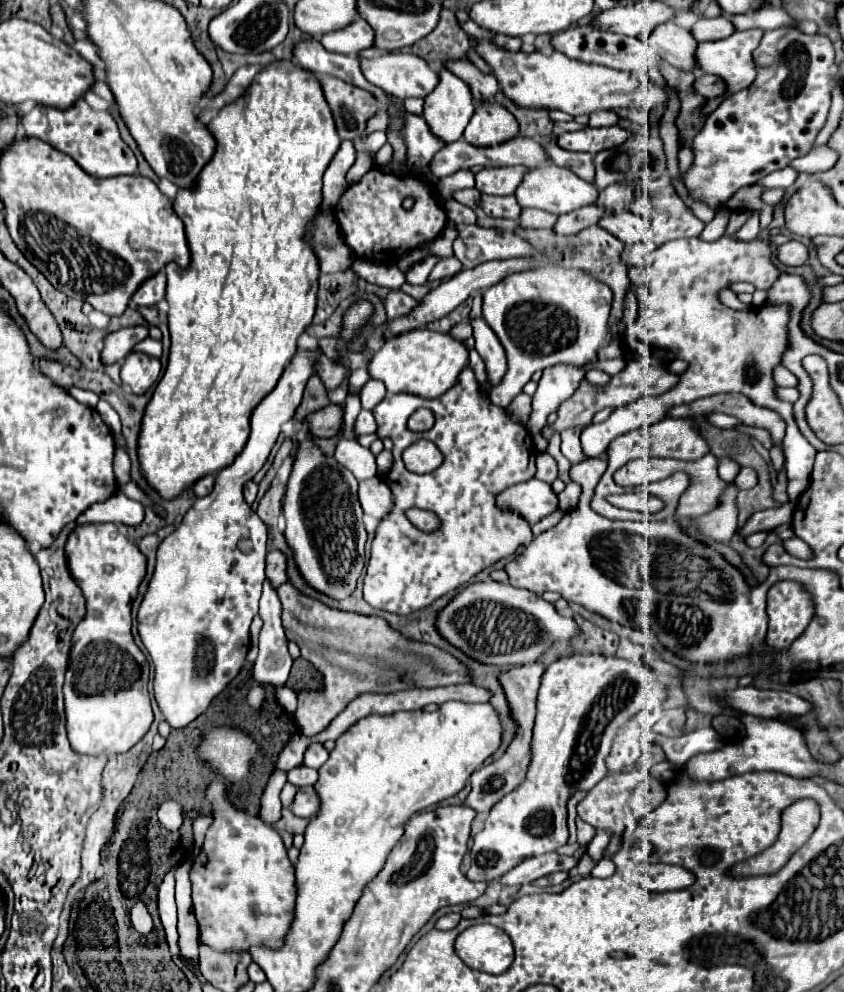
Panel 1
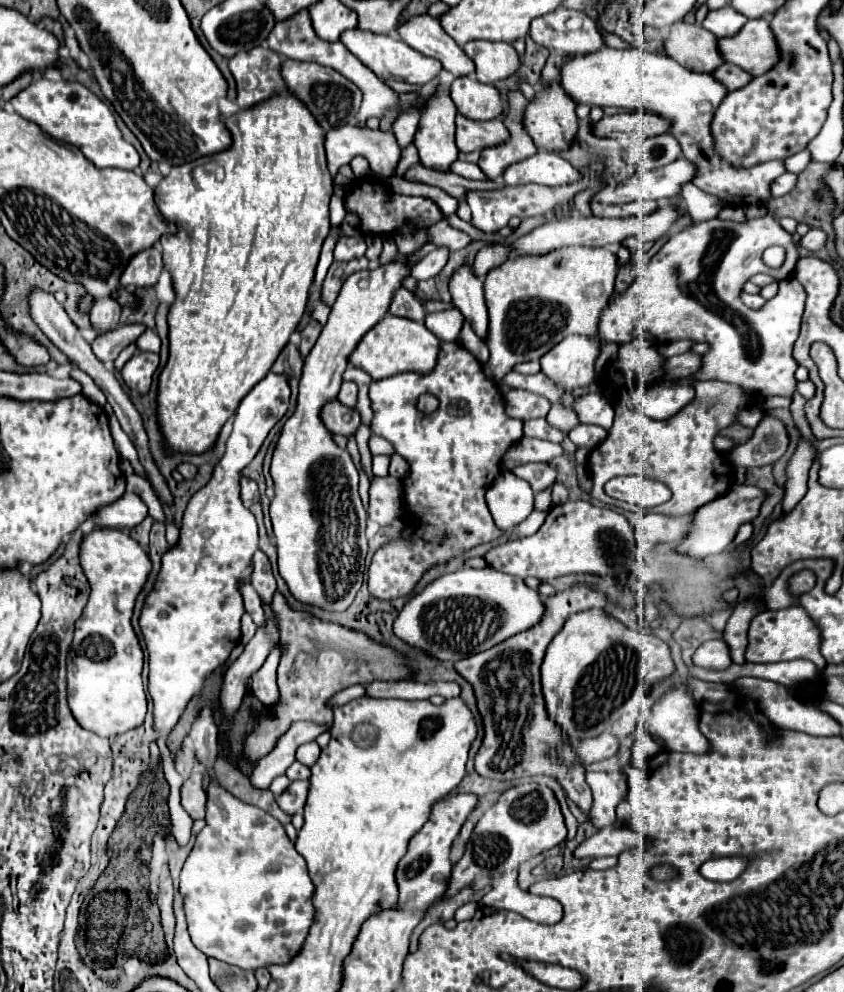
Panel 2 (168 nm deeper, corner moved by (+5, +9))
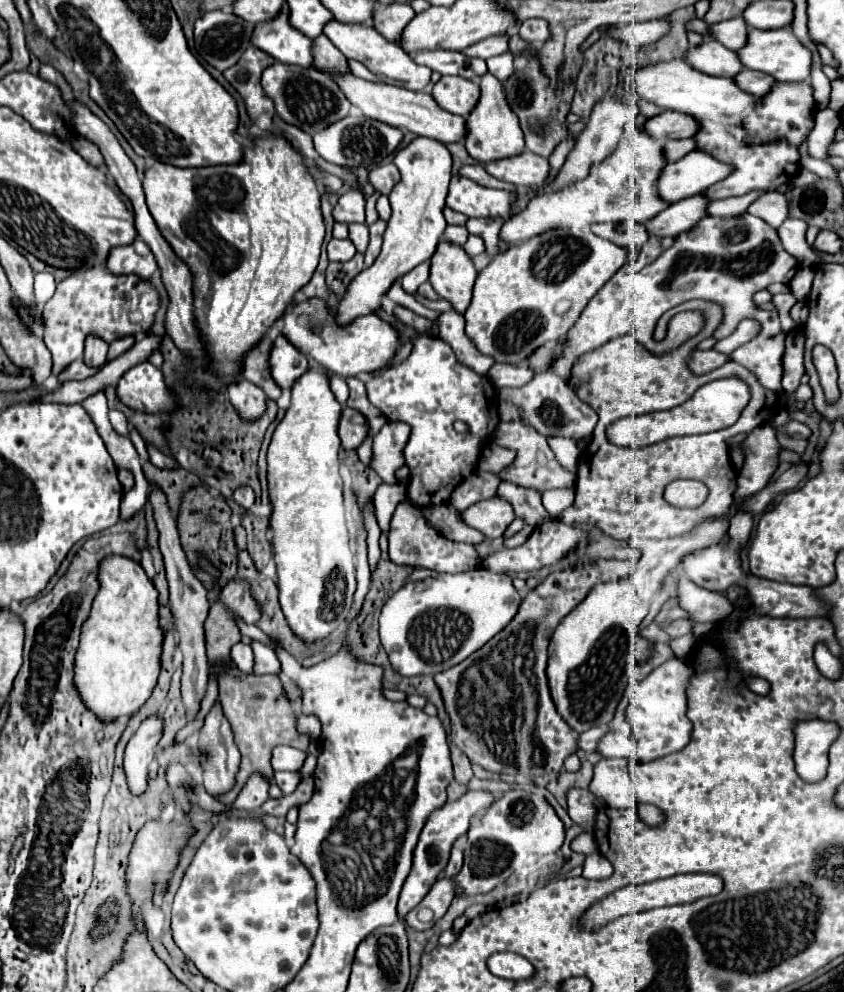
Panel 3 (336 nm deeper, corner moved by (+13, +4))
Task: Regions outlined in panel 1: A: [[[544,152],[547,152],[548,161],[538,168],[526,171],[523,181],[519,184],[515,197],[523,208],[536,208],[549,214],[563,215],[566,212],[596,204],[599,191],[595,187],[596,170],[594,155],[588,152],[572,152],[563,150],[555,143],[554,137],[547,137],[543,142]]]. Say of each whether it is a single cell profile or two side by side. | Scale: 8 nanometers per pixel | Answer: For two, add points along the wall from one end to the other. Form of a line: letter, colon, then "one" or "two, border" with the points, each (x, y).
A: two, border (548, 161), (570, 169), (580, 178), (593, 184)

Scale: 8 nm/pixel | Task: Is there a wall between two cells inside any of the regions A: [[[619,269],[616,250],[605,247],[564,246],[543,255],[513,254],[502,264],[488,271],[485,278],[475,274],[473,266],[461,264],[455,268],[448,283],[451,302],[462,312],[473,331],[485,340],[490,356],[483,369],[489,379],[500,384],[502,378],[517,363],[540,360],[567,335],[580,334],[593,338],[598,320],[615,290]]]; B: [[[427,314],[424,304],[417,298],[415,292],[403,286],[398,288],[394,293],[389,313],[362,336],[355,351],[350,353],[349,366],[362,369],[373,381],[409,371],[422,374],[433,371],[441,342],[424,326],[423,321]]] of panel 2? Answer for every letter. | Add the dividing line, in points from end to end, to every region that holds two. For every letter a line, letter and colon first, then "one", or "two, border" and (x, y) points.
A: two, border (484, 278), (482, 292), (487, 312), (485, 340)
B: two, border (389, 312), (397, 316), (405, 316), (422, 322)

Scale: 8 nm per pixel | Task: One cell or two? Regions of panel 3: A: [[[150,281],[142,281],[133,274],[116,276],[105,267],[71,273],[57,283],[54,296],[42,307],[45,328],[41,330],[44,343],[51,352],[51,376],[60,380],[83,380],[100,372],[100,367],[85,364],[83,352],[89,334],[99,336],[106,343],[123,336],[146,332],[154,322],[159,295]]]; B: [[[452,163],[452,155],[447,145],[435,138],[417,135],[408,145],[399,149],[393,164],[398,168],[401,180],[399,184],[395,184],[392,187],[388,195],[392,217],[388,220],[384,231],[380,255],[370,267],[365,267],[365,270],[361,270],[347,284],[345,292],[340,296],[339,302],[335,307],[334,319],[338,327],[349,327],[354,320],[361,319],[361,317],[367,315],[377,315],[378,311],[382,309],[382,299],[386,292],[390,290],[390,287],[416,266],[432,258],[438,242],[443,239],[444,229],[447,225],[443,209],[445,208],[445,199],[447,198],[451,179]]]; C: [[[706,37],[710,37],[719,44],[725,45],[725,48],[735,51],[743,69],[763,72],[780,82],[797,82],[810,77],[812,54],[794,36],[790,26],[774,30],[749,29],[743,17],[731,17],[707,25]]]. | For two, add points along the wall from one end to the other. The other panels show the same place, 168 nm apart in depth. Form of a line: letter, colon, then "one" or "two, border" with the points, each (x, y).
A: two, border (82, 357), (78, 357), (60, 375), (60, 378)
B: one
C: two, border (748, 28), (745, 42), (741, 47), (734, 50)

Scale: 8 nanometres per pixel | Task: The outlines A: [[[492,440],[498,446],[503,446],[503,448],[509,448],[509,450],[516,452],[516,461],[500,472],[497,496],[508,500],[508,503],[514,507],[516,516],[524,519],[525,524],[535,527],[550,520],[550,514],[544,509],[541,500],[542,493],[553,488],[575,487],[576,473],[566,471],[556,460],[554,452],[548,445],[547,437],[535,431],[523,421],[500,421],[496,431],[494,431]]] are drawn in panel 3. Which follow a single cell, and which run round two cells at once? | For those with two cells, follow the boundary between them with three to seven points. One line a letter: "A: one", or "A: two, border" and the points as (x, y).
A: two, border (500, 479), (508, 479), (526, 487), (534, 487), (541, 493)

